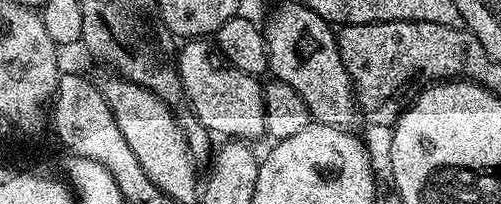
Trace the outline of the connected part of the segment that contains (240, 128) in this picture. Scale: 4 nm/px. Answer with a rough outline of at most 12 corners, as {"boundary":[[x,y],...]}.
{"boundary":[[210,40],[177,53],[183,97],[212,134],[265,133],[263,85]]}

